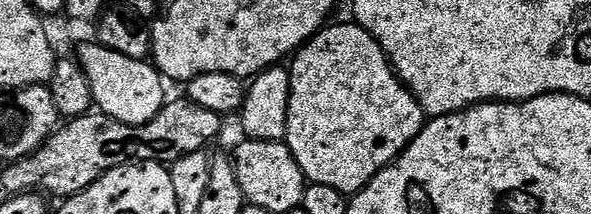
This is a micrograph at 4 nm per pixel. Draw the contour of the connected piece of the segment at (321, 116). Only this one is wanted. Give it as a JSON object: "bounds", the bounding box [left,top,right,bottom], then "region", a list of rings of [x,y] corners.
{"bounds":[286,20,426,196],"region":[[[347,20],[341,26],[325,25],[319,34],[296,51],[291,59],[290,108],[286,139],[294,160],[302,168],[305,179],[312,184],[338,188],[346,196],[355,196],[399,158],[400,153],[424,131],[426,115],[416,95],[392,69],[387,54],[361,26]]]}

